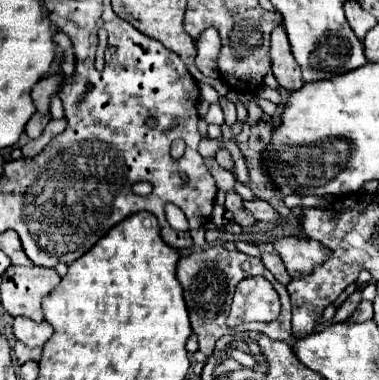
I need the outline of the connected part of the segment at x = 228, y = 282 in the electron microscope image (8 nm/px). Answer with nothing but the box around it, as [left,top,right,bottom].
[176,247,292,355]

